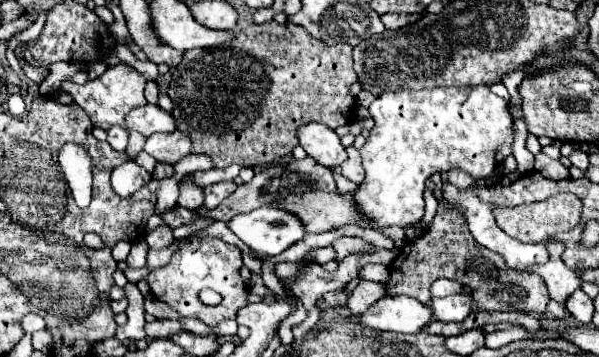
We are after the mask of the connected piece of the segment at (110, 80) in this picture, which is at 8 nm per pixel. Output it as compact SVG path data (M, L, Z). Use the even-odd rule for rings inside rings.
M122 63L122 65L108 67L100 77L84 83L84 85L66 81L60 91L68 91L74 97L74 101L88 113L94 127L108 131L112 125L124 125L124 115L132 107L148 103L144 97L144 87L146 87L146 77L142 73L138 73L134 67Z

